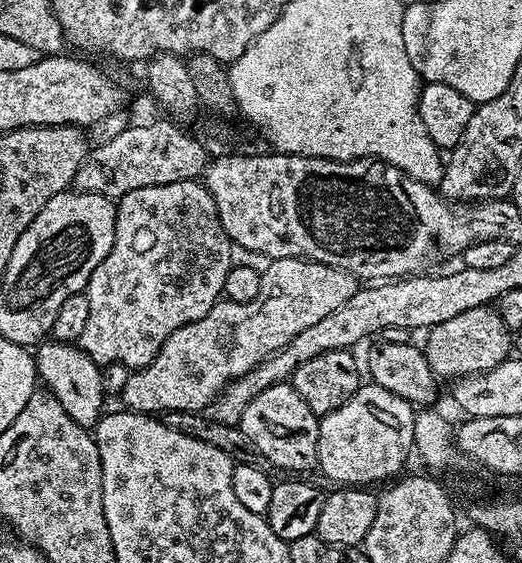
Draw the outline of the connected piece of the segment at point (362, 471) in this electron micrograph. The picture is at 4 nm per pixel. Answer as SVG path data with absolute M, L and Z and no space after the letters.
M374 384L360 385L359 391L349 400L345 400L345 404L341 404L341 408L335 409L333 412L324 414L319 419L318 428L318 469L322 471L329 479L335 481L335 484L341 486L373 486L375 482L384 482L394 479L402 473L401 468L404 466L409 454L413 452L415 443L415 416L416 411L411 403L401 400L401 396L393 396L393 392L389 392L385 388Z

